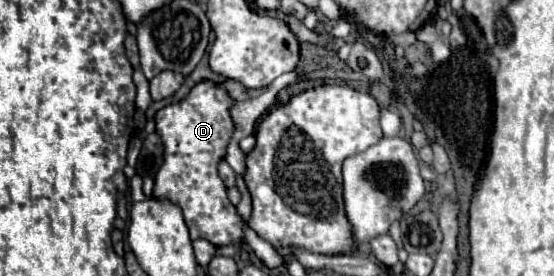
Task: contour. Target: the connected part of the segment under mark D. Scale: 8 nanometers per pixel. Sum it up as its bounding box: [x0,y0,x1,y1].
[154,80,244,246]

